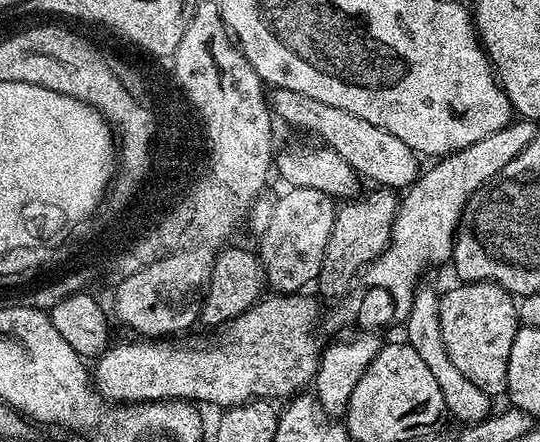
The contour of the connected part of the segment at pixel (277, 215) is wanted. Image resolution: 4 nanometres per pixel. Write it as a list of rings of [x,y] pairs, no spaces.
[[[288,187],[285,195],[272,204],[270,225],[259,236],[258,258],[264,268],[267,286],[276,293],[300,293],[307,283],[315,284],[320,278],[322,257],[326,253],[326,241],[330,241],[330,229],[338,210],[332,196],[318,189]]]

